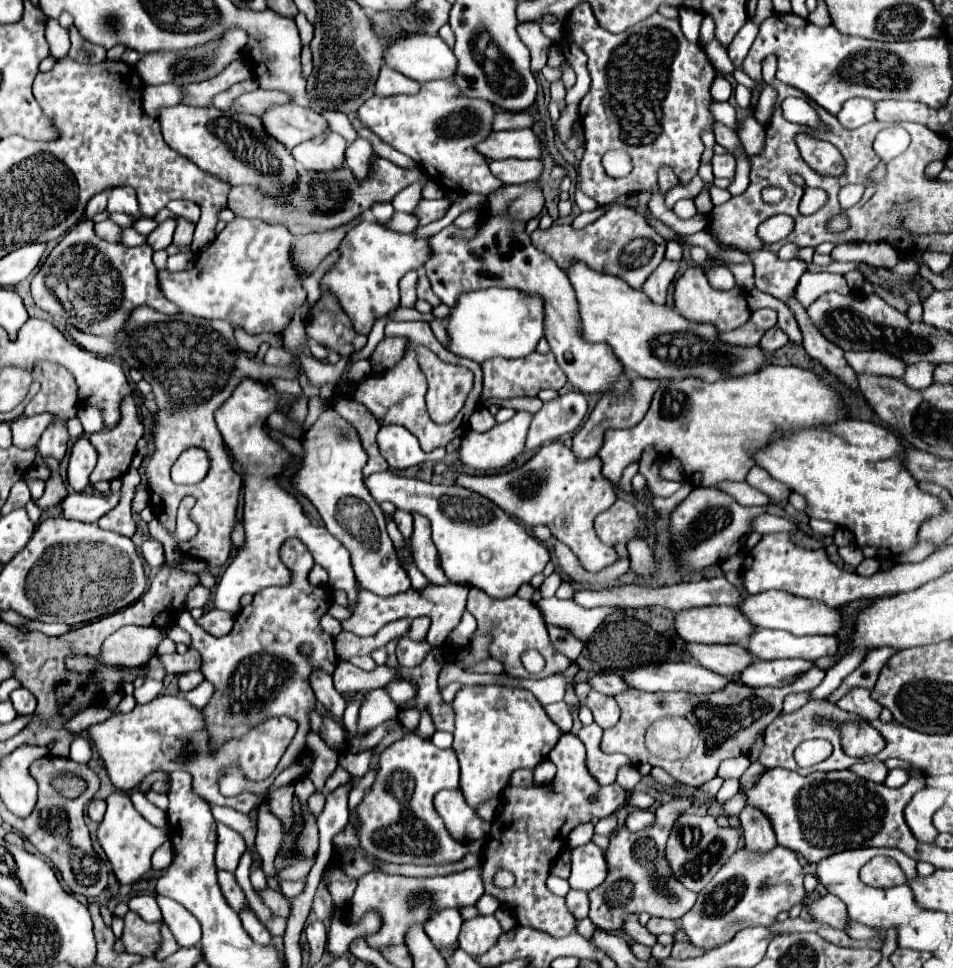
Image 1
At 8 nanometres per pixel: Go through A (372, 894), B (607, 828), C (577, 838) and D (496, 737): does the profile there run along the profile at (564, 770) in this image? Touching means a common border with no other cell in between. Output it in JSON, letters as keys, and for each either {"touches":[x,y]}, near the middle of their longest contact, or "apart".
{"A":{"touches":[481,877]},"B":{"touches":[604,817]},"C":{"touches":[574,828]},"D":{"touches":[554,746]}}

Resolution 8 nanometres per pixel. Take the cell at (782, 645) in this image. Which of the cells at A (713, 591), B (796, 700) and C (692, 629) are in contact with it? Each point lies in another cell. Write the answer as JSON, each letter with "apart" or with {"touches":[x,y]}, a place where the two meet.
{"A":"apart","B":"apart","C":{"touches":[750,636]}}

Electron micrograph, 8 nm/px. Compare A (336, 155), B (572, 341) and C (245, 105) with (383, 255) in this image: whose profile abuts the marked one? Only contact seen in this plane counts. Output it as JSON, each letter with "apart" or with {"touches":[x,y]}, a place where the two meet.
{"A":"apart","B":{"touches":[431,252]},"C":"apart"}

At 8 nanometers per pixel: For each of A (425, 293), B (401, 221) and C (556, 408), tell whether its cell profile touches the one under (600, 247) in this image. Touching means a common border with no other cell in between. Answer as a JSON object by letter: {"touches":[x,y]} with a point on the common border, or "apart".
{"A":"apart","B":"apart","C":"apart"}

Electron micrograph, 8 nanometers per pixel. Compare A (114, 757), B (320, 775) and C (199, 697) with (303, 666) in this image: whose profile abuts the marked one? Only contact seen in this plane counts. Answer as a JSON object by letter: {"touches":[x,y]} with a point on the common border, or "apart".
{"A":{"touches":[249,729]},"B":{"touches":[305,738]},"C":{"touches":[212,694]}}

